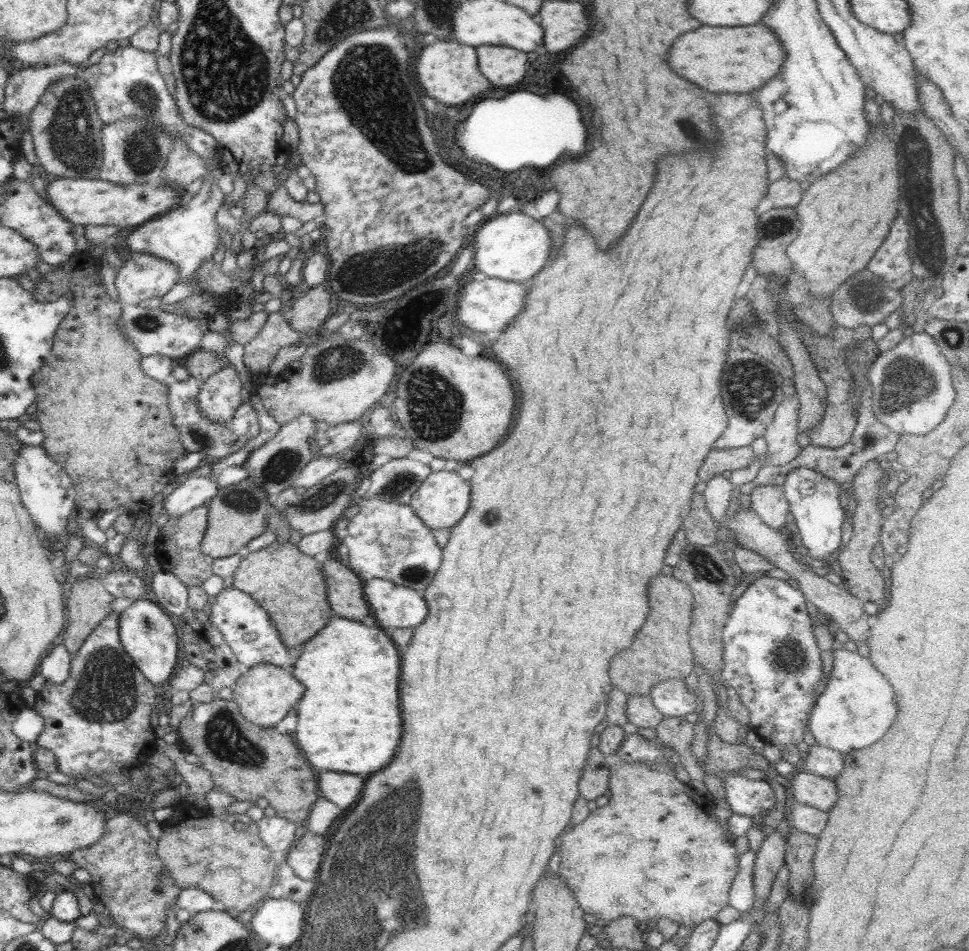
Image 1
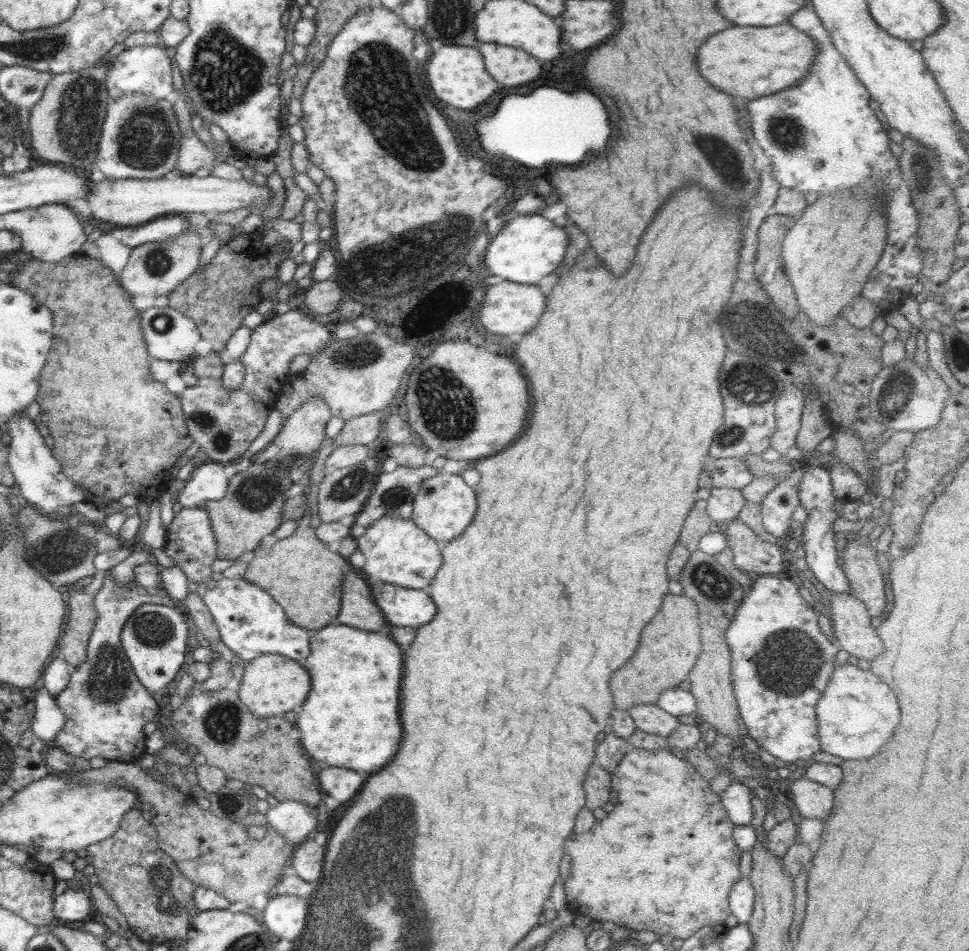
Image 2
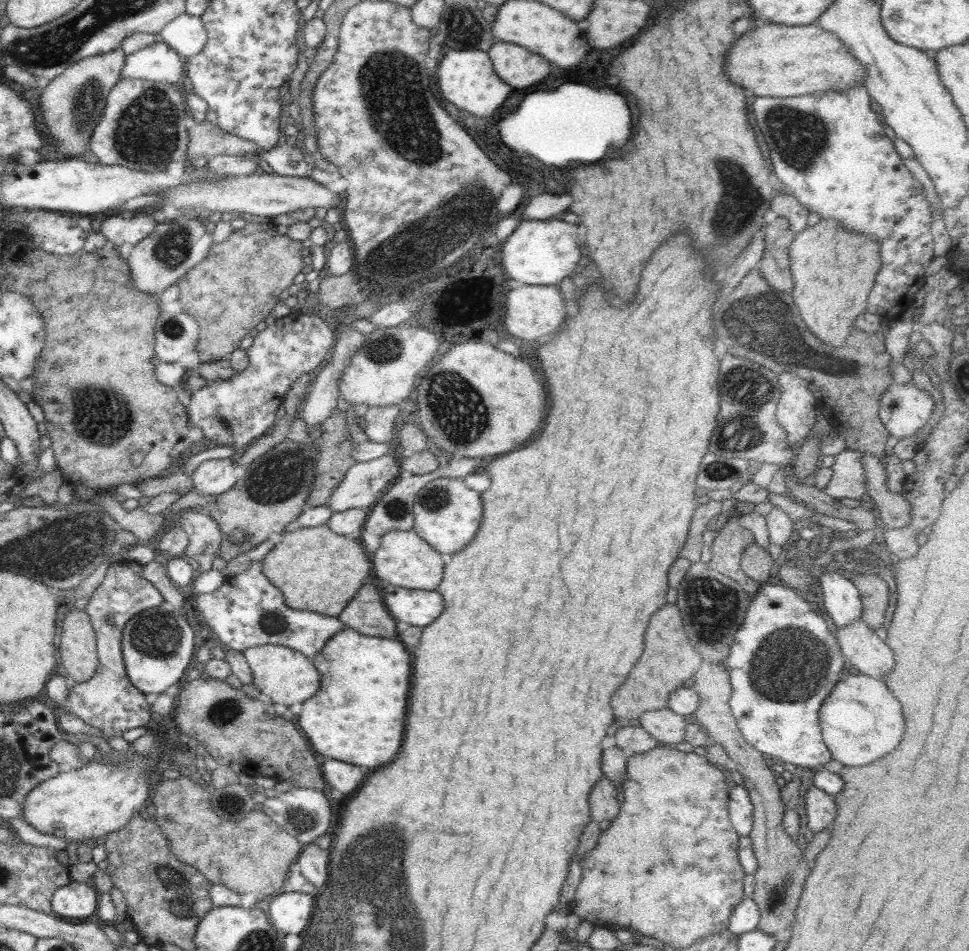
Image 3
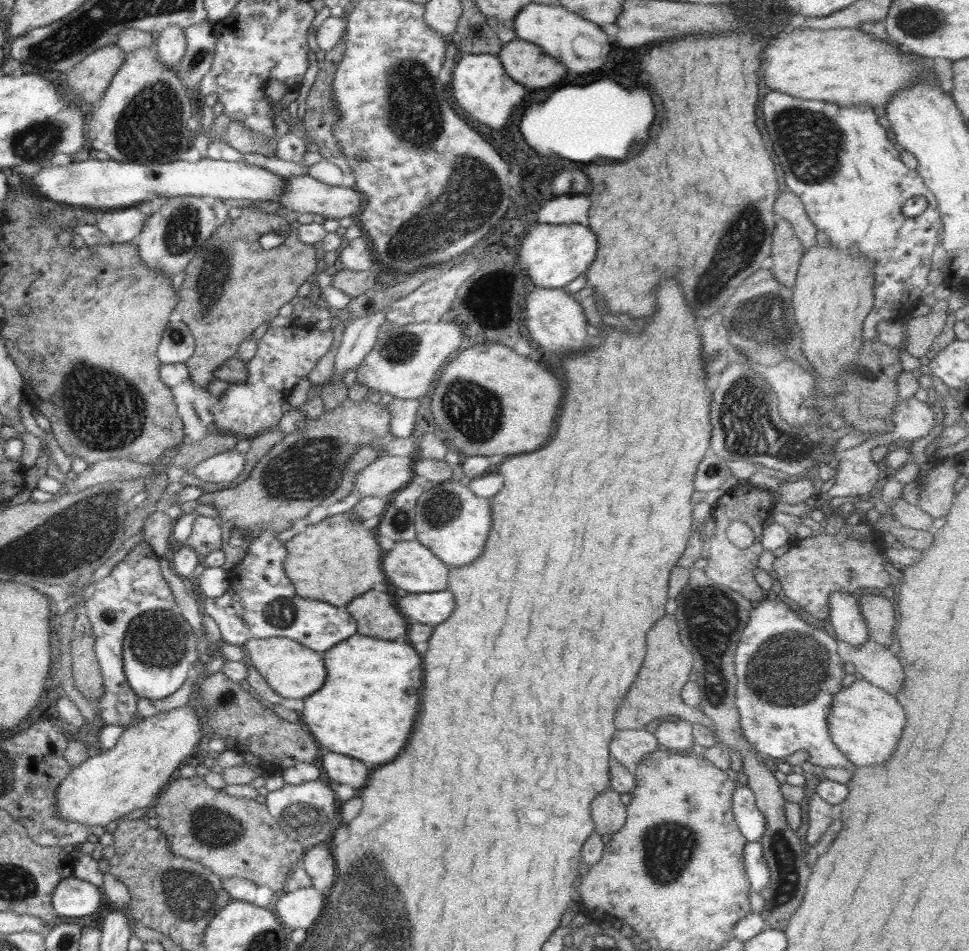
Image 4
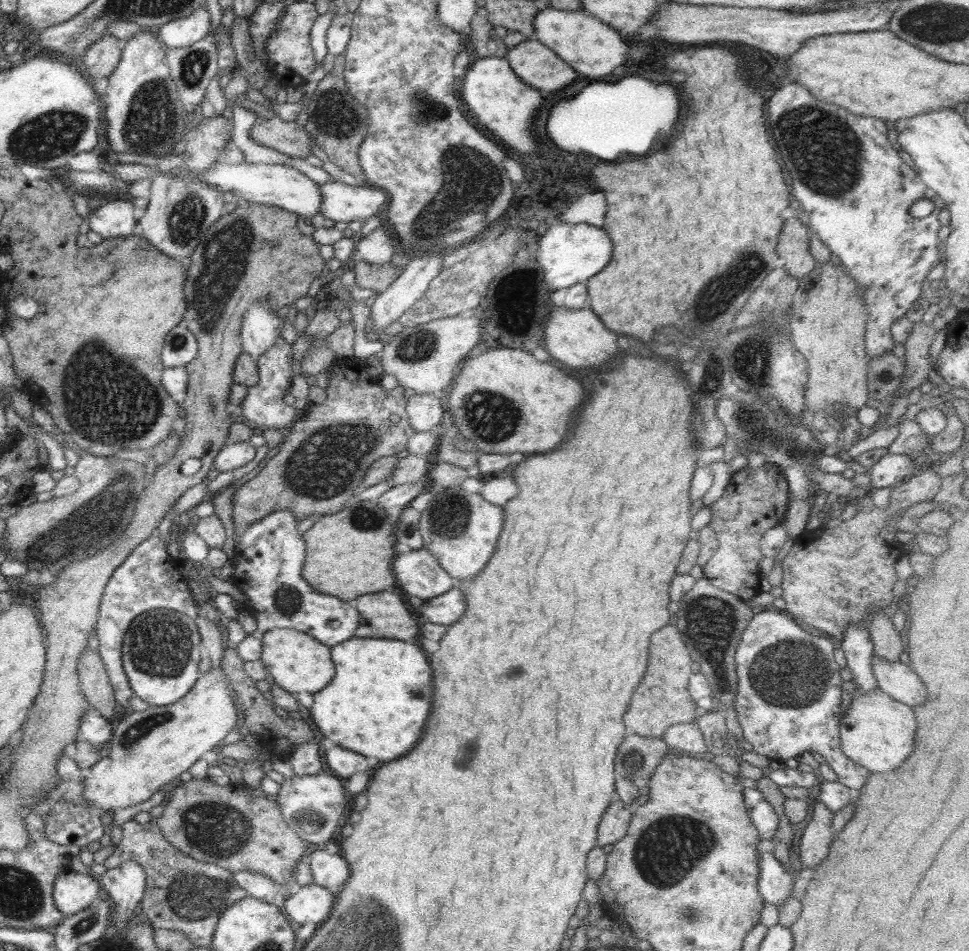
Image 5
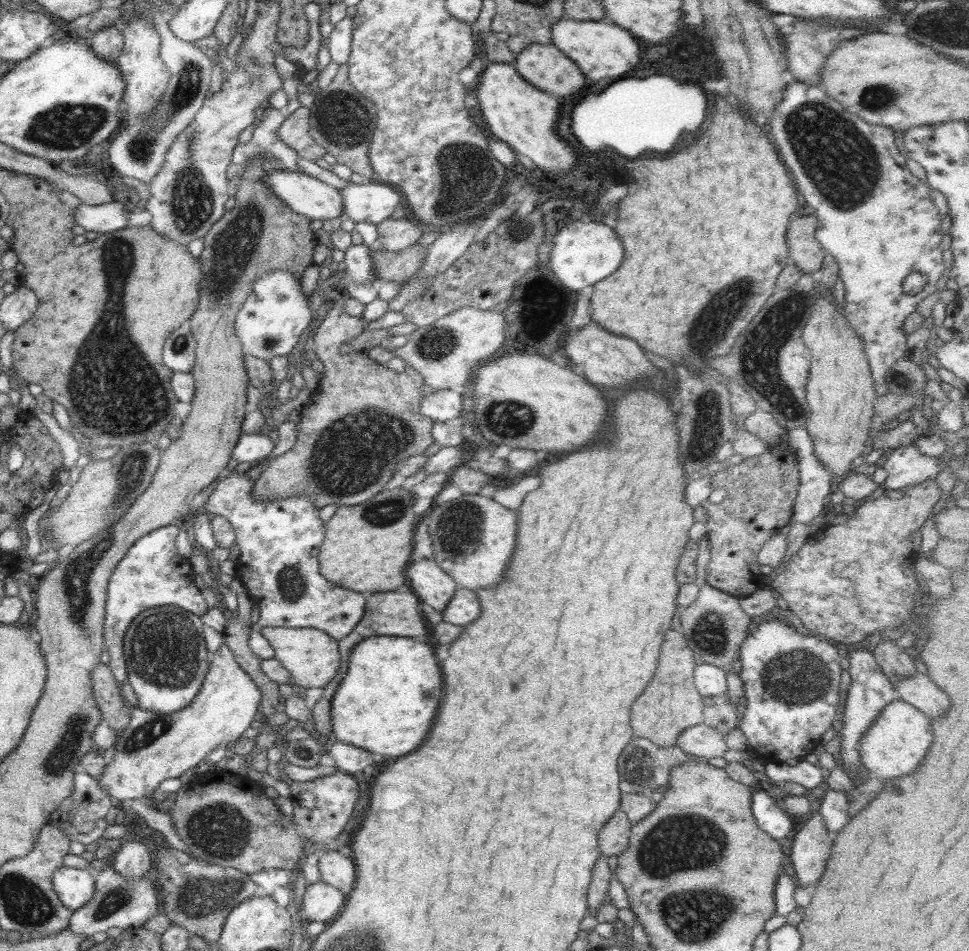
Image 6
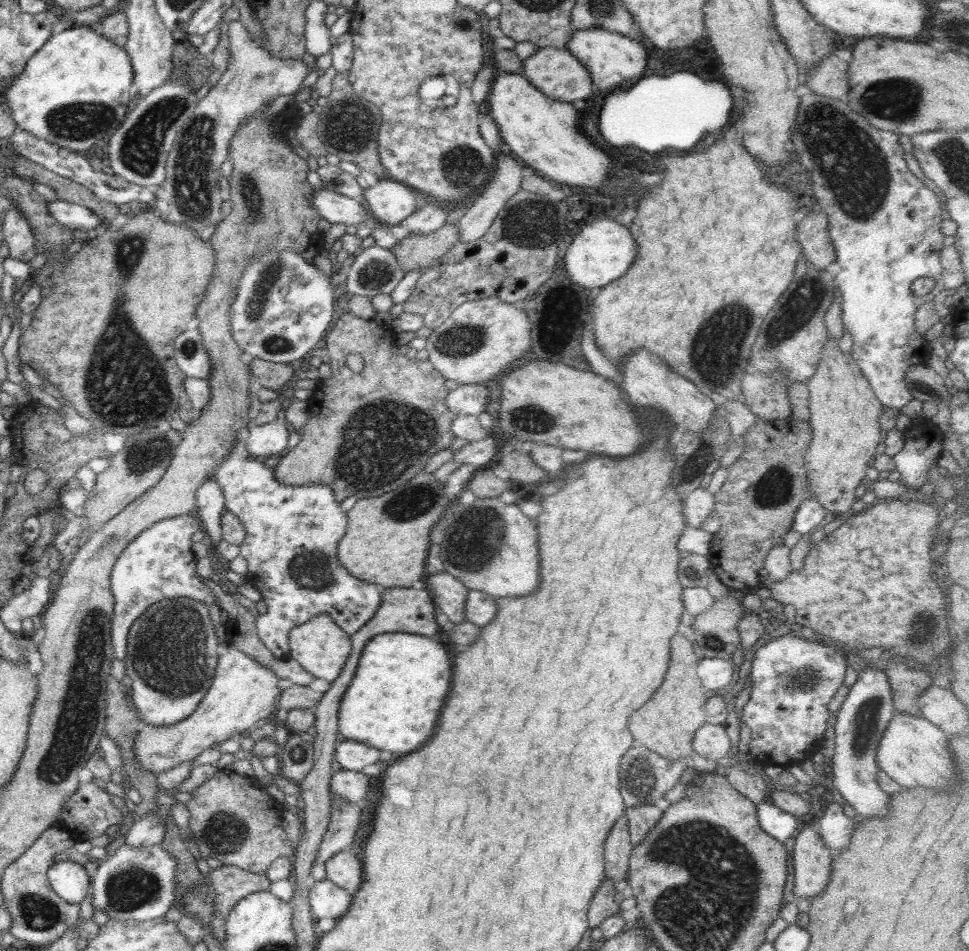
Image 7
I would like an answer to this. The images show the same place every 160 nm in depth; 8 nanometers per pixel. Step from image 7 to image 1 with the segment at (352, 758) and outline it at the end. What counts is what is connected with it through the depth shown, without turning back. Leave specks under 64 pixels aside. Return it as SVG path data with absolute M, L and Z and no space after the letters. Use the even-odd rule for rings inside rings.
M320 772L318 786L320 796L330 800L338 808L348 808L361 795L366 780L356 774L340 774L340 772Z

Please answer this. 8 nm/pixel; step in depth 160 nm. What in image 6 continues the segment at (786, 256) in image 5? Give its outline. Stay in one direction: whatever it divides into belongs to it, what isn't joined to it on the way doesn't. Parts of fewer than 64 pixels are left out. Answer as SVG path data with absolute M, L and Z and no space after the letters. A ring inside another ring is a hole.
M802 214L788 223L785 234L789 257L800 270L812 275L821 268L826 254L815 237L816 223L813 214Z

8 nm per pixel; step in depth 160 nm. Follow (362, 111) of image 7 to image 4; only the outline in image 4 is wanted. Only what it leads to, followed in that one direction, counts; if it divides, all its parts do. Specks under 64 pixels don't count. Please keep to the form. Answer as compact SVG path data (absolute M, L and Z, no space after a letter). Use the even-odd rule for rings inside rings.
M344 42L338 43L330 52L327 53L327 62L321 65L319 73L315 77L308 96L306 96L306 114L303 117L303 128L308 137L317 144L319 153L323 159L339 166L342 172L346 174L352 173L351 166L348 166L345 156L342 154L341 146L332 135L333 126L337 126L337 122L341 120L341 112L337 110L335 98L333 98L332 83L336 72L336 65L342 60L344 54Z

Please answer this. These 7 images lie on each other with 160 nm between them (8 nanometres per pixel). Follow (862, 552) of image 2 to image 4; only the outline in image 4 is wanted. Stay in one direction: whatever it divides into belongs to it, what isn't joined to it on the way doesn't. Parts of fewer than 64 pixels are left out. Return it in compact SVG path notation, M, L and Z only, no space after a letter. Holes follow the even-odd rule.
M860 591L856 594L861 614L867 624L867 631L878 644L891 645L895 641L894 626L896 616L892 599L881 596L878 592Z

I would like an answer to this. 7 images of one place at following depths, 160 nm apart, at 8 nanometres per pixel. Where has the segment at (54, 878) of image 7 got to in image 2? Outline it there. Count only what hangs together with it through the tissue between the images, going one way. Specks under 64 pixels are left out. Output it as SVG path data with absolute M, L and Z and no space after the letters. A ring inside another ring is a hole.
M71 884L68 890L56 896L53 904L56 921L78 921L94 916L91 896L80 891L78 886Z

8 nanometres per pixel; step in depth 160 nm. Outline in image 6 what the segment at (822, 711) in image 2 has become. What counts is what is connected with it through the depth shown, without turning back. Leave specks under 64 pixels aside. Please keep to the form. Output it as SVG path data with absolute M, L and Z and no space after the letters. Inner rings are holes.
M897 698L884 707L859 740L859 757L865 768L880 781L906 776L920 766L932 744L930 720L915 706Z

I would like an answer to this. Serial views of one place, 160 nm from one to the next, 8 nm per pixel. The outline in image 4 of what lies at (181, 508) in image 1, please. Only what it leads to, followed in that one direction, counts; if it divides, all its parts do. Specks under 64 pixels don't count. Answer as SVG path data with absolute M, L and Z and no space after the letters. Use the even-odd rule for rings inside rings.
M234 448L199 462L193 468L192 474L204 482L224 484L236 479L245 464L245 455Z

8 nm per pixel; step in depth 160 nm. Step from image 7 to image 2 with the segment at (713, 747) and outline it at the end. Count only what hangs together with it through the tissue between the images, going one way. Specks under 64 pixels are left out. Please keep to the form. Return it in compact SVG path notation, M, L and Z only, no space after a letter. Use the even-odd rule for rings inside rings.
M656 703L641 704L627 710L634 721L635 727L641 731L660 736L670 736L681 723L677 716L668 714Z

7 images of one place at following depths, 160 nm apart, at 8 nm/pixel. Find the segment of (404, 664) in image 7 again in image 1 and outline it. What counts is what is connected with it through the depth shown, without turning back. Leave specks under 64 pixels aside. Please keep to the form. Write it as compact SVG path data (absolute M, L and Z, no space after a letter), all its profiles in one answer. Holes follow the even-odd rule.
M336 614L312 638L300 646L297 661L291 673L305 686L304 696L298 701L298 728L296 742L306 754L308 762L320 770L372 774L390 762L400 736L400 658L397 646L383 628L368 627L360 622L342 618Z

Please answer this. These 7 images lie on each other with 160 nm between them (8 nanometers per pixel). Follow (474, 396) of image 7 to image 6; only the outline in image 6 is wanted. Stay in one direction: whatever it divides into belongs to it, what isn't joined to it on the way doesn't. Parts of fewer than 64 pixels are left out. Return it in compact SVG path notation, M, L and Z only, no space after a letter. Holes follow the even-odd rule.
M440 389L422 397L420 413L434 422L460 418L466 392L461 389Z

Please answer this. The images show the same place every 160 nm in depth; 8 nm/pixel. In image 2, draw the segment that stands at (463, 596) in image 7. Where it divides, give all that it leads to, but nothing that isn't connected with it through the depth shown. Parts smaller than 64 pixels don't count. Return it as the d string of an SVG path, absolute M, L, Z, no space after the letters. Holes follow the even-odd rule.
M381 516L369 524L364 534L356 537L355 540L357 548L367 558L359 574L364 577L377 577L382 582L393 585L428 592L430 583L443 563L441 544L416 526L411 518Z

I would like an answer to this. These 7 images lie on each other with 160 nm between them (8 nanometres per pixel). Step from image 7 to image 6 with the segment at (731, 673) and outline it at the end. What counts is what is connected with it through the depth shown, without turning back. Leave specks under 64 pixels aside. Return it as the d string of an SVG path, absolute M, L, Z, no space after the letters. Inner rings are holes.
M698 662L694 673L695 687L706 700L723 699L727 694L727 673L725 670Z

